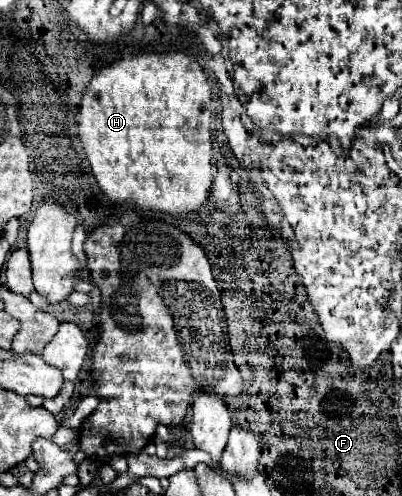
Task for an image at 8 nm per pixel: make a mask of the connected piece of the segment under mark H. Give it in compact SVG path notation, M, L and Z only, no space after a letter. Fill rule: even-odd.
M186 52L134 54L134 56L124 56L122 60L108 64L90 80L88 90L86 90L82 104L80 104L78 128L80 128L80 142L84 146L88 160L90 160L90 166L92 166L92 174L96 176L96 182L98 182L100 190L104 192L104 196L108 196L116 204L128 202L128 204L136 204L140 210L148 210L148 212L186 216L190 212L200 212L200 208L206 206L208 198L210 198L210 186L212 186L212 178L214 178L212 176L214 174L212 172L212 138L210 138L212 118L214 118L214 110L212 110L210 86L208 86L208 80L206 80L202 68L198 66L198 62L192 56L188 56Z

